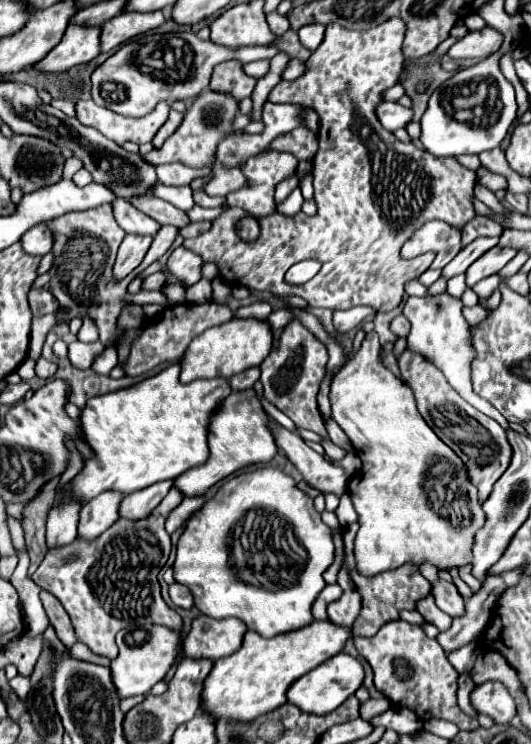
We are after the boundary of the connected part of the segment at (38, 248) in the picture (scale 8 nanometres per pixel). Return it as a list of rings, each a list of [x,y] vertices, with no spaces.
[[[39,224],[33,226],[31,230],[27,230],[27,234],[23,234],[21,244],[23,250],[27,250],[27,254],[37,254],[37,256],[45,256],[47,252],[51,252],[55,242],[53,230],[47,224]]]

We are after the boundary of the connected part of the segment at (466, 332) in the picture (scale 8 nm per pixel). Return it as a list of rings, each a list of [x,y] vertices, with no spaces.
[[[447,292],[439,294],[439,296],[411,298],[411,306],[407,300],[405,308],[403,308],[403,316],[411,322],[411,332],[407,336],[407,348],[419,350],[419,354],[423,354],[425,358],[431,358],[435,364],[439,364],[439,370],[445,374],[447,382],[453,386],[453,390],[461,398],[465,398],[471,406],[475,406],[485,416],[499,422],[499,426],[503,430],[509,430],[509,424],[505,422],[505,418],[487,400],[483,400],[479,394],[473,392],[471,364],[475,360],[475,348],[471,344],[471,324],[463,318],[461,310],[463,310],[461,300],[449,296]]]

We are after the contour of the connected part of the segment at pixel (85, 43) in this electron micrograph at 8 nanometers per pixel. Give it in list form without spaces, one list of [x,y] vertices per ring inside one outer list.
[[[71,24],[67,28],[67,34],[63,36],[63,42],[43,58],[43,62],[37,62],[35,68],[43,72],[65,72],[71,66],[87,64],[93,58],[97,58],[101,52],[101,26],[79,26]]]

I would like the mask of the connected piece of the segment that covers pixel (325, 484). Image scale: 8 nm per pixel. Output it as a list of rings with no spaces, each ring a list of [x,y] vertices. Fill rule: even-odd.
[[[269,420],[269,426],[275,434],[279,450],[295,464],[311,488],[317,488],[321,494],[335,494],[339,498],[347,492],[347,474],[341,466],[329,464],[329,460],[311,450],[297,432],[285,430],[275,420]]]

